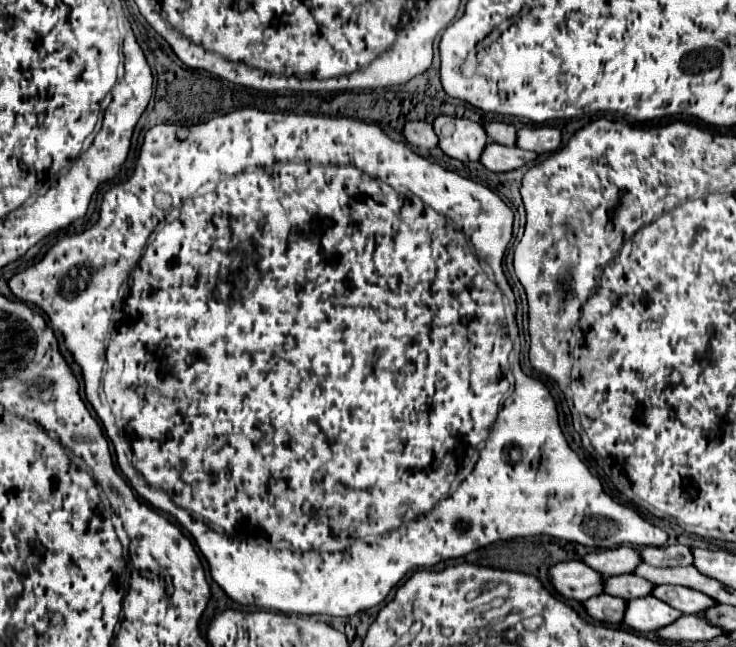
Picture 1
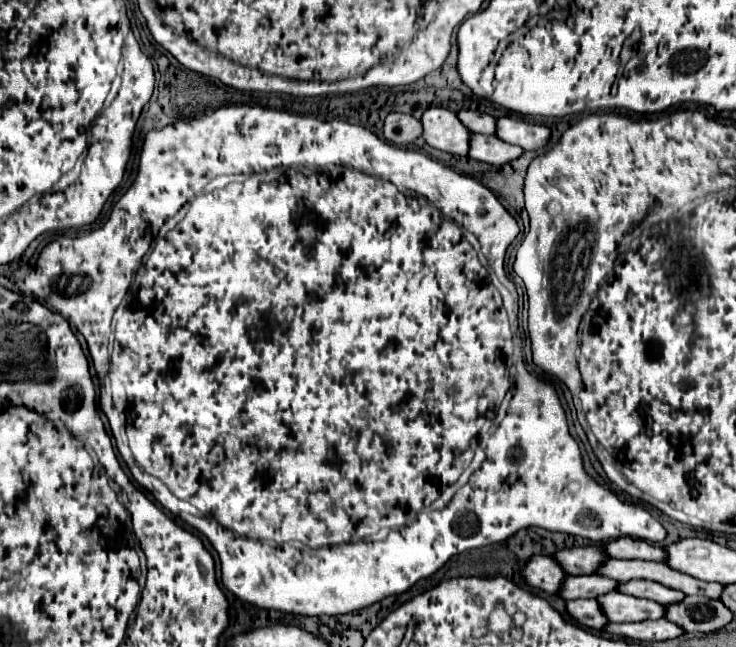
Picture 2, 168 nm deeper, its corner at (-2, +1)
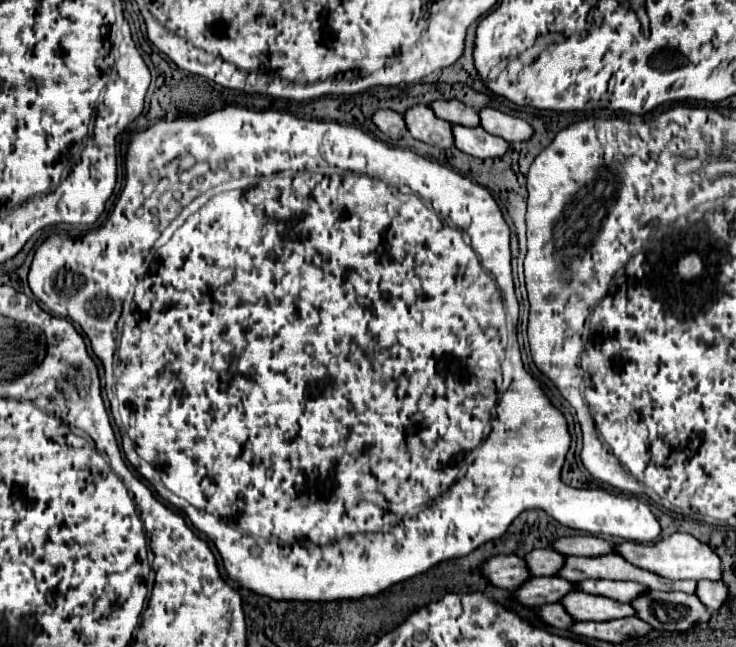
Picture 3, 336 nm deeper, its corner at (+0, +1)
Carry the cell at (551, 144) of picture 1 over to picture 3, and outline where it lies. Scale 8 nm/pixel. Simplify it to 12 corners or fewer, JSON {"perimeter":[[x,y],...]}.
{"perimeter":[[481,108],[479,120],[489,134],[507,142],[533,136],[525,120],[495,108]]}

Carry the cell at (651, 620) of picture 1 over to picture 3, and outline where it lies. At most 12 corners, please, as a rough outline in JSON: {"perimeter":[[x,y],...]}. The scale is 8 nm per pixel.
{"perimeter":[[585,592],[559,602],[573,620],[635,616],[629,604]]}

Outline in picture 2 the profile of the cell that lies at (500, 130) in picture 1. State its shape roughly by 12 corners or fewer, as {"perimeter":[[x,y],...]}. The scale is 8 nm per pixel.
{"perimeter":[[461,110],[459,120],[477,134],[495,136],[497,120],[489,114]]}

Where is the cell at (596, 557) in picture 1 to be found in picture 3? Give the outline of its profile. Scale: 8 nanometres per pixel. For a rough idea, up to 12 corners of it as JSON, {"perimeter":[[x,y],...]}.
{"perimeter":[[533,550],[525,556],[531,576],[555,576],[563,554]]}

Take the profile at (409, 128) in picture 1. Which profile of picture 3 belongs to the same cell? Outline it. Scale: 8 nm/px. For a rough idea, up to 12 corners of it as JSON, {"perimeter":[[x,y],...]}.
{"perimeter":[[377,110],[371,120],[391,140],[407,134],[403,116]]}

